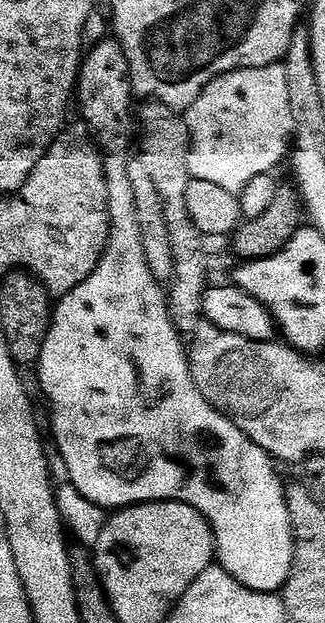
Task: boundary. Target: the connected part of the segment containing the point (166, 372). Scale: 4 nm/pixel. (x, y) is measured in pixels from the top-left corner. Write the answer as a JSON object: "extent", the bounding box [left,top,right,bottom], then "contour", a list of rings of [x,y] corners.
{"extent":[37,41,295,594],"contour":[[[118,41],[99,42],[91,51],[86,51],[79,67],[77,79],[77,102],[79,98],[79,114],[87,121],[89,129],[95,133],[94,141],[98,149],[103,153],[103,167],[107,177],[107,199],[109,200],[109,220],[111,221],[111,235],[107,241],[107,247],[103,258],[97,264],[97,268],[73,292],[69,292],[64,298],[58,299],[53,310],[51,320],[51,331],[45,340],[45,348],[41,352],[37,369],[40,374],[42,387],[47,397],[47,406],[52,414],[51,428],[55,432],[55,442],[59,445],[59,454],[67,465],[67,474],[70,485],[75,486],[79,492],[93,504],[102,506],[104,511],[114,512],[124,506],[140,506],[143,502],[184,502],[197,512],[201,512],[207,519],[211,530],[215,533],[215,548],[217,551],[218,565],[228,570],[232,576],[245,588],[256,590],[262,594],[273,594],[282,591],[283,586],[289,580],[291,569],[295,563],[295,528],[291,523],[289,504],[287,503],[287,486],[279,475],[280,467],[276,459],[267,454],[265,448],[259,446],[237,424],[233,424],[223,415],[217,407],[209,404],[209,400],[197,388],[197,384],[191,375],[191,363],[188,351],[185,349],[184,339],[176,330],[171,311],[169,309],[169,298],[165,293],[154,272],[149,268],[149,260],[145,254],[145,244],[141,238],[141,223],[137,220],[137,203],[133,193],[133,183],[129,181],[129,164],[132,155],[127,154],[127,149],[132,149],[133,142],[127,139],[123,126],[119,121],[127,110],[127,105],[133,99],[133,91],[127,73],[127,62],[124,60],[123,49]]]}

